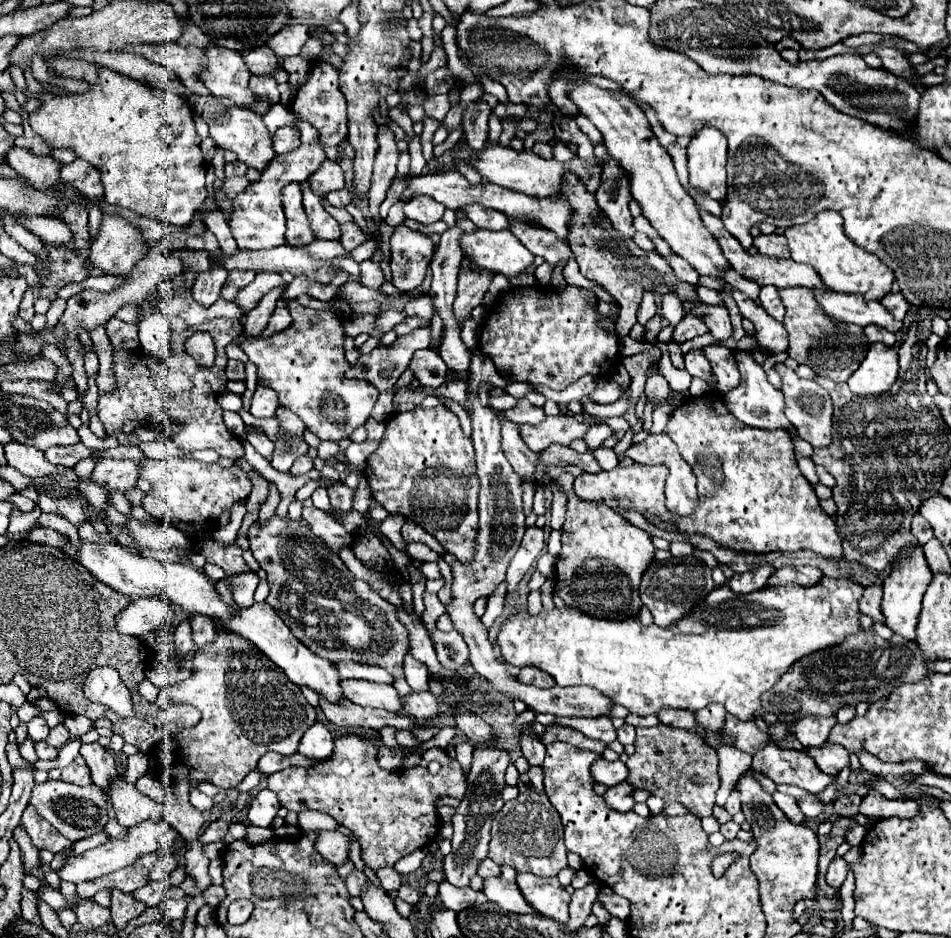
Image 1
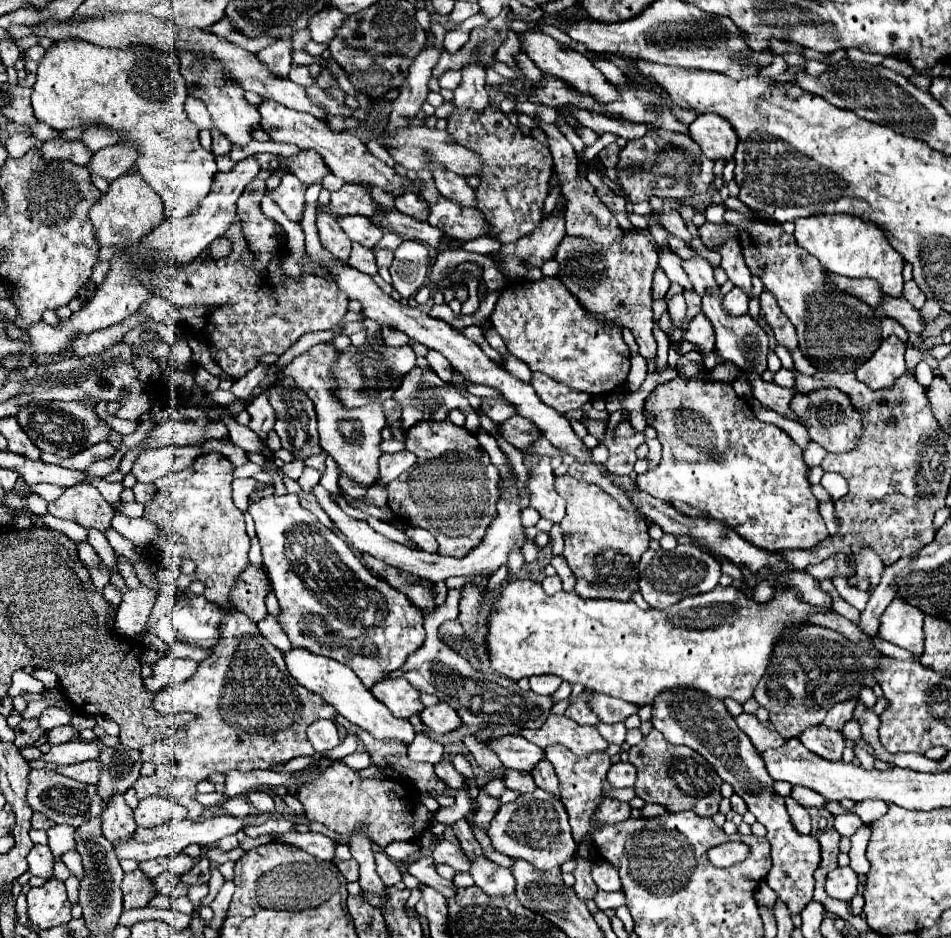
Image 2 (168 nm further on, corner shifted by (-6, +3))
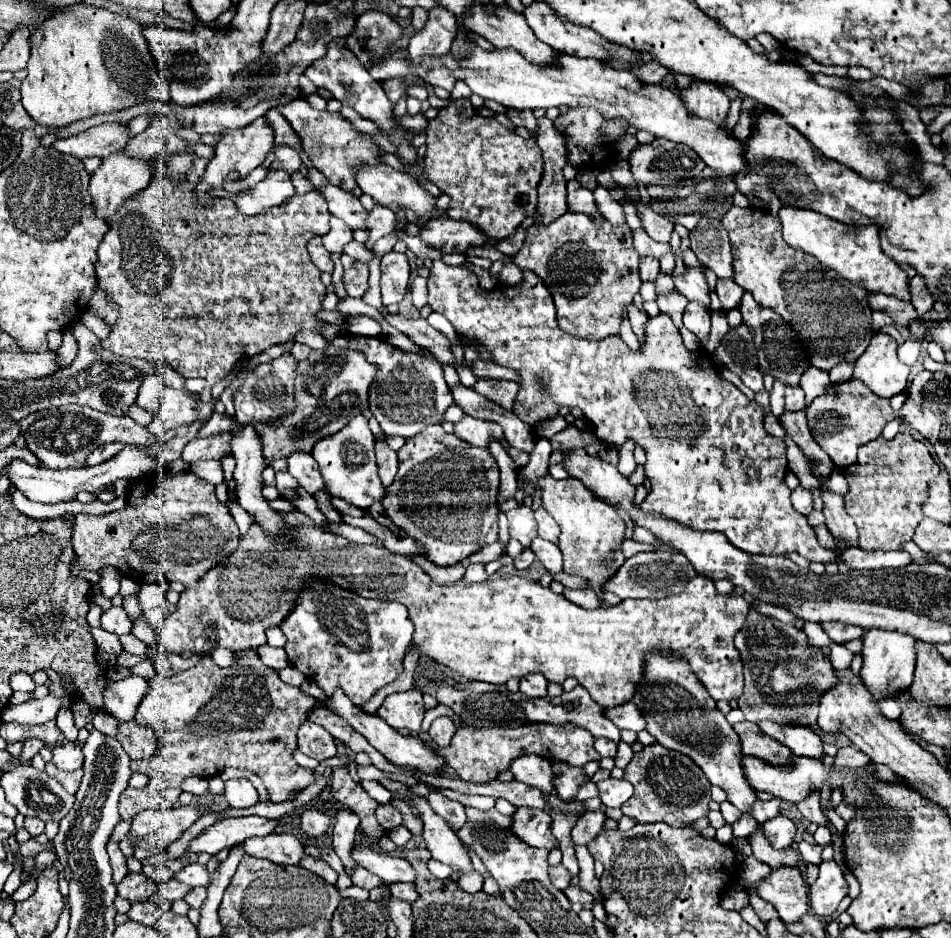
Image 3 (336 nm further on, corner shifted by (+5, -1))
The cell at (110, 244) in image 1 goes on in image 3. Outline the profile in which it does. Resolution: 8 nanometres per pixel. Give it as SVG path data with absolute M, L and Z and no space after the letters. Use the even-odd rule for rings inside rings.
M124 151L104 157L102 165L92 173L92 181L90 181L90 195L92 195L92 203L98 217L110 221L112 215L118 211L118 207L124 203L124 199L148 187L150 179L152 179L152 165L146 159L128 157Z

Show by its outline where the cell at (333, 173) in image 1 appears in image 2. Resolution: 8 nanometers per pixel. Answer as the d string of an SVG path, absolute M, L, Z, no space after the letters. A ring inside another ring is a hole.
M301 151L299 155L284 158L281 155L271 153L258 153L253 155L260 165L266 165L273 159L278 159L279 164L289 165L289 171L297 175L305 185L321 183L323 177L327 177L331 171L325 165L323 157L317 151Z

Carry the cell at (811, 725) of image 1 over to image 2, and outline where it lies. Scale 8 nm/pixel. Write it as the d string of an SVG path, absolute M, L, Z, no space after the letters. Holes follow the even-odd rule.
M845 701L845 703L841 703L841 705L833 705L833 709L827 713L823 725L829 727L829 729L841 731L843 725L851 719L851 713L853 713L855 703L857 703L857 701Z

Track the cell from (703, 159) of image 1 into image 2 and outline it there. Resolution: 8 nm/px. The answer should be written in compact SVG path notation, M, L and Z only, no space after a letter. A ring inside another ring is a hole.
M713 113L699 115L689 127L689 137L699 145L705 157L713 161L723 159L725 163L733 159L737 135L733 133L733 127L725 119Z

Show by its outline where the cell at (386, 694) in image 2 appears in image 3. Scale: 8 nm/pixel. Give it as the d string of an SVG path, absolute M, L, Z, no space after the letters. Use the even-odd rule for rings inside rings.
M410 689L404 693L388 695L378 709L378 717L384 719L394 729L408 729L412 735L422 731L424 701L420 689Z

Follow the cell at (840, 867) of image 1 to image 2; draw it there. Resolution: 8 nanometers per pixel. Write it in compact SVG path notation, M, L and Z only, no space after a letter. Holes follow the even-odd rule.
M837 867L827 875L827 885L825 891L833 899L841 901L851 901L851 897L857 891L857 873L851 867Z

